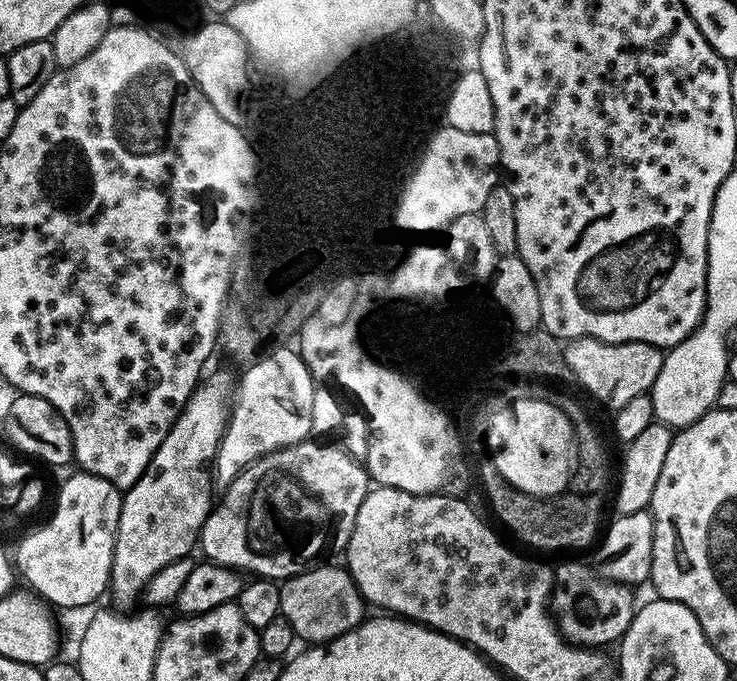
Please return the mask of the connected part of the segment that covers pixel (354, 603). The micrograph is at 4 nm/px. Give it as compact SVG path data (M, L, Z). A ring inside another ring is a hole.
M312 566L280 584L280 616L297 637L313 645L336 640L365 619L366 601L347 567Z

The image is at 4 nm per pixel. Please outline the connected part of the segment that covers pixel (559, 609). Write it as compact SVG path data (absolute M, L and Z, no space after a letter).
M591 563L564 564L554 572L553 607L560 632L569 644L604 646L623 640L636 617L638 599L631 587L617 580L605 580Z

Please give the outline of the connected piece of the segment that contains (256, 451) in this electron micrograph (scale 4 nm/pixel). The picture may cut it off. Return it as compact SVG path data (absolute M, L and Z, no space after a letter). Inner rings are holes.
M288 346L277 348L277 352L261 355L255 364L247 365L240 384L238 380L235 385L228 424L214 461L214 484L220 490L228 489L249 464L279 448L309 439L312 432L310 414L318 411L314 406L317 381L299 351L291 352Z

